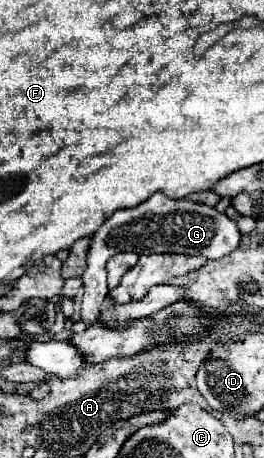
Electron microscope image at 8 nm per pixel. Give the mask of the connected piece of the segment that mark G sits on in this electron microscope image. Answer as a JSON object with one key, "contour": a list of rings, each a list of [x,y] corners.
{"contour":[[[154,193],[148,201],[130,207],[118,209],[98,231],[92,235],[88,249],[86,271],[82,273],[84,297],[82,297],[82,321],[92,325],[98,321],[100,305],[108,295],[106,261],[116,255],[132,249],[138,255],[150,253],[182,253],[182,255],[204,255],[208,259],[220,259],[228,255],[238,245],[238,227],[224,213],[214,207],[190,203],[186,199],[170,199],[162,193]]]}

